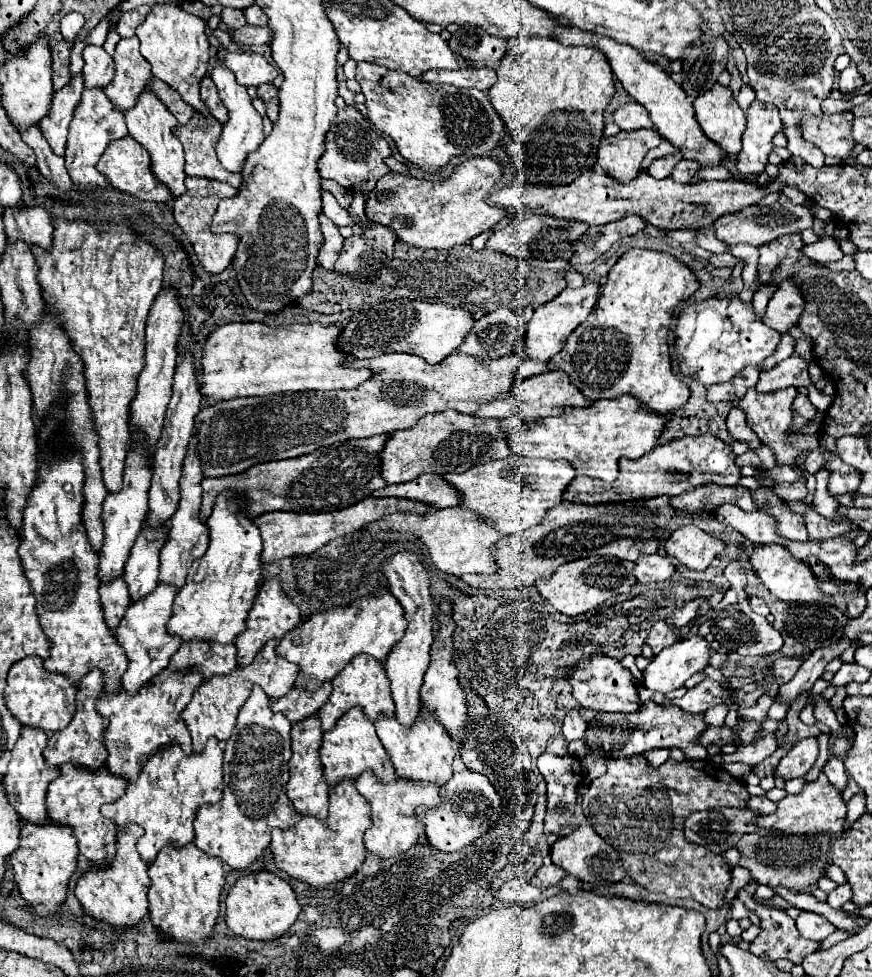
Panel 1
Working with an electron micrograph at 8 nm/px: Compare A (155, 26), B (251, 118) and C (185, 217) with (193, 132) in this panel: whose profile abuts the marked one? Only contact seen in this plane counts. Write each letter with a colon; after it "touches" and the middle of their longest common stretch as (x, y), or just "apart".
A: touches (202, 115)
B: touches (218, 157)
C: touches (214, 179)

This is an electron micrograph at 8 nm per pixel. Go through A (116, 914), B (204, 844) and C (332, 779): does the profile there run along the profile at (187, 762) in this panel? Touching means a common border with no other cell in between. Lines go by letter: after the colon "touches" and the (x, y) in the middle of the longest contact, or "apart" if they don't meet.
A: touches (137, 840)
B: touches (215, 803)
C: apart

